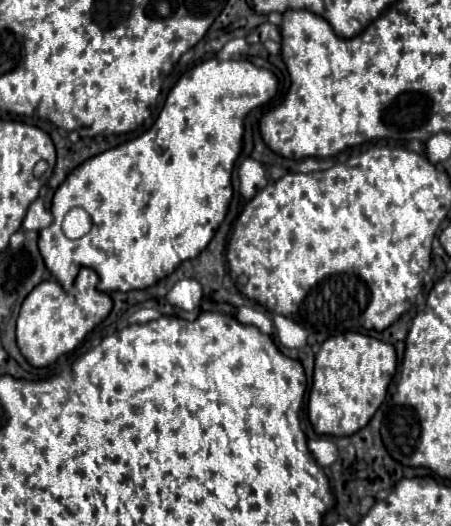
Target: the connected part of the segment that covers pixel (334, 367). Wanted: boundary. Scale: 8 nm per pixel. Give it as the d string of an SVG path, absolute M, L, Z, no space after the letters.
M357 332L327 338L315 356L313 386L307 414L319 436L351 436L361 430L387 396L389 382L397 370L395 348Z

